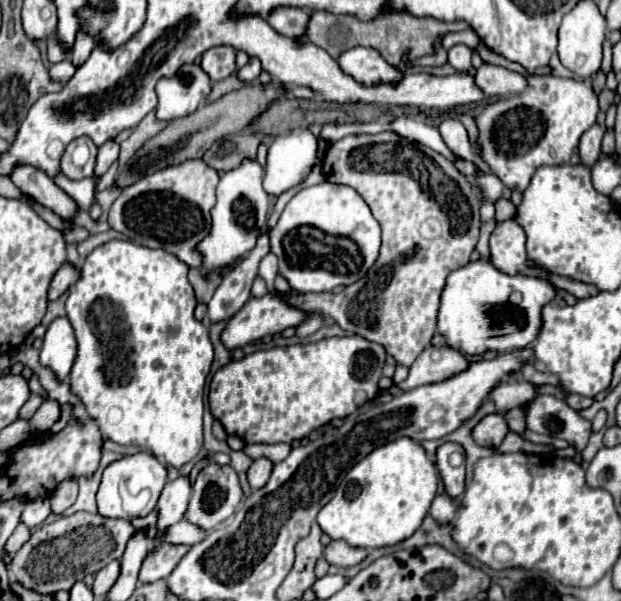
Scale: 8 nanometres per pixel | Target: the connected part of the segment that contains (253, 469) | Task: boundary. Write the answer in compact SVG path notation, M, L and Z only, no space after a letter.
M258 458L252 462L252 466L248 470L248 482L250 482L252 490L258 490L268 482L268 478L272 474L272 466L274 464L268 458Z

